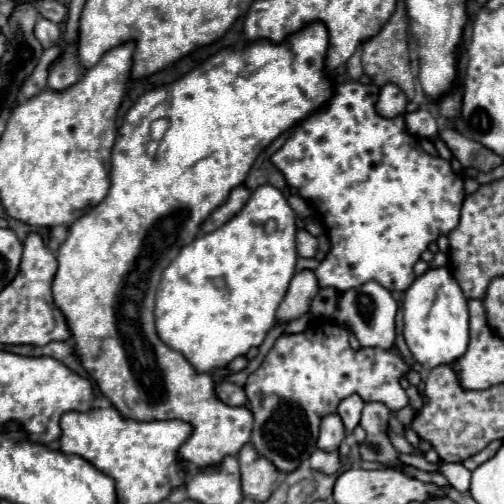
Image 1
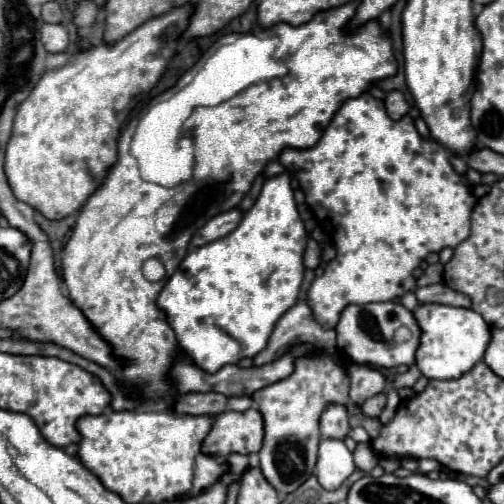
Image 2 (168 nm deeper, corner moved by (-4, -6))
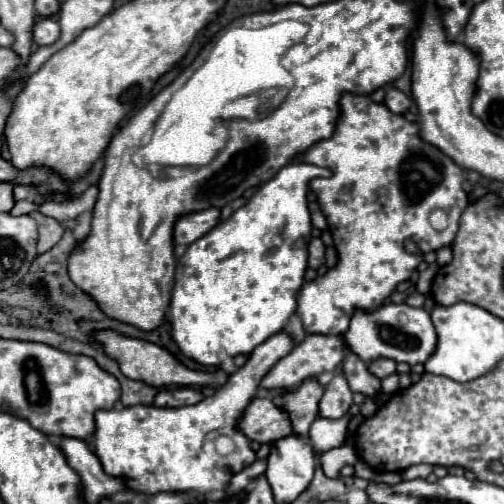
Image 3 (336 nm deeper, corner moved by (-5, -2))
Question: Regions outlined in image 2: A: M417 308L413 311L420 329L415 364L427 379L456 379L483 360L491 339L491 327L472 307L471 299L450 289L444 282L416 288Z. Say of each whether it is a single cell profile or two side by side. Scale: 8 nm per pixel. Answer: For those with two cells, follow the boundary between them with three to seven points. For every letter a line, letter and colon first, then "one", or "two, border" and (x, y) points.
A: two, border (419, 304), (422, 302), (438, 302), (470, 309)

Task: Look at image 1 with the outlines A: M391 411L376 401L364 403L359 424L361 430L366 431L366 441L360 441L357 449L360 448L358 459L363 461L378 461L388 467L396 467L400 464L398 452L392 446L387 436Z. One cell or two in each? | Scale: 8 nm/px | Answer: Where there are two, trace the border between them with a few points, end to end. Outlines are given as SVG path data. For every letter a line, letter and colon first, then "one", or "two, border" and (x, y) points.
A: one

